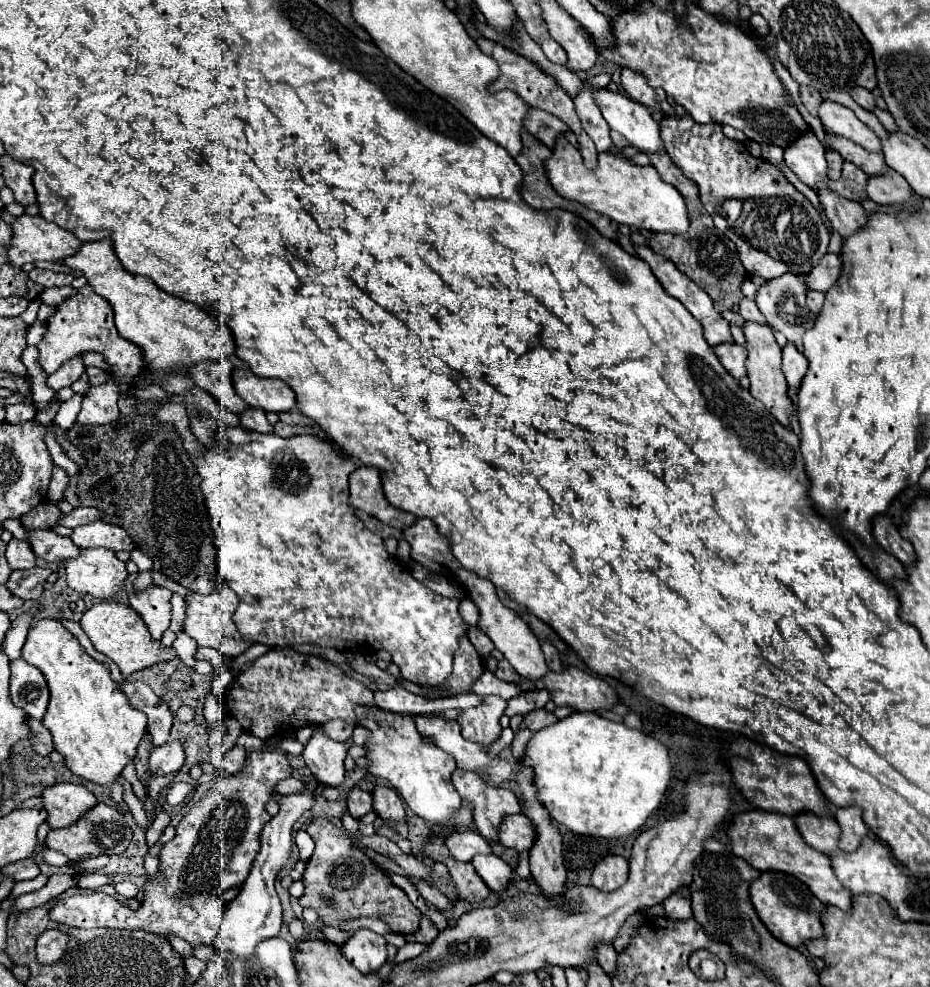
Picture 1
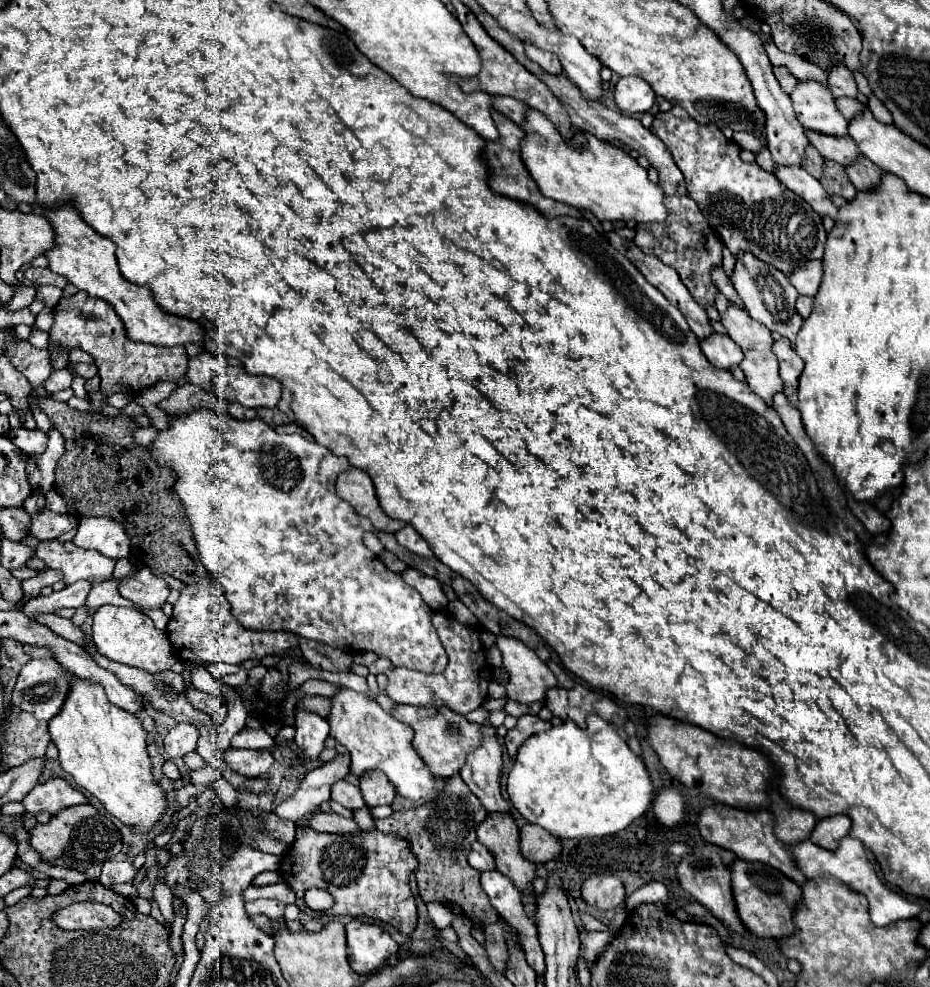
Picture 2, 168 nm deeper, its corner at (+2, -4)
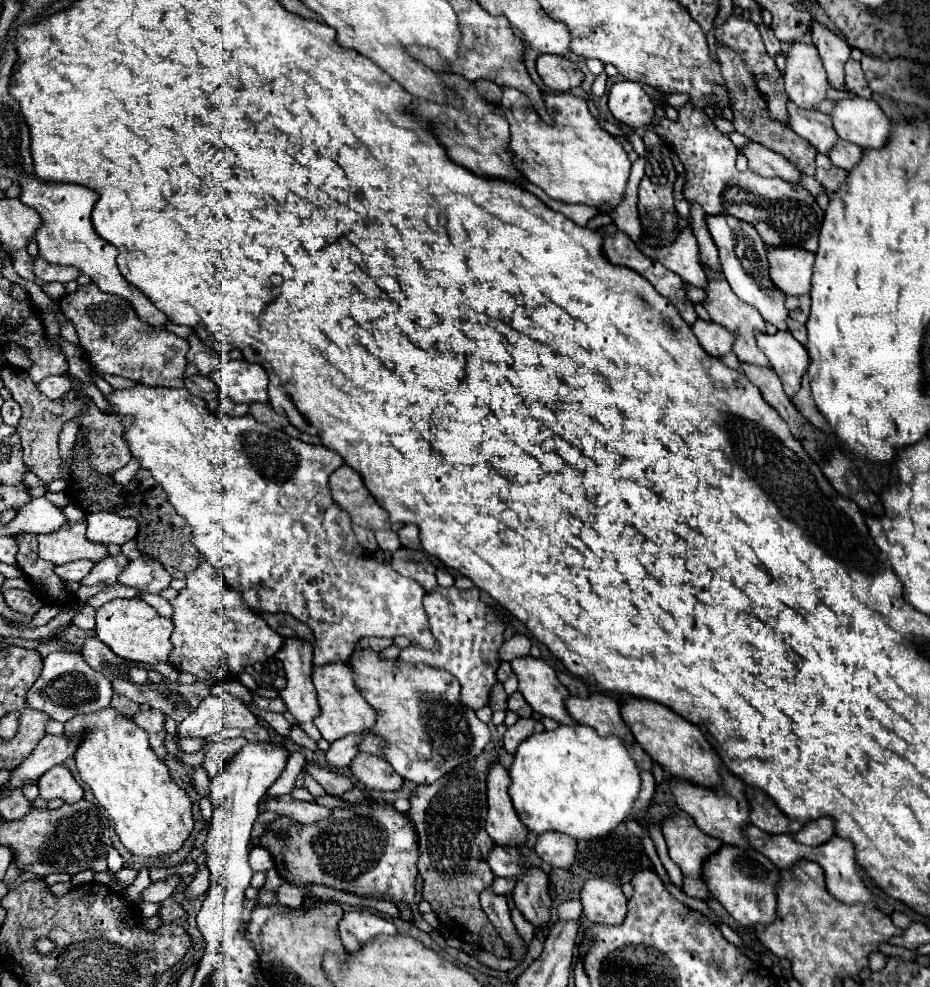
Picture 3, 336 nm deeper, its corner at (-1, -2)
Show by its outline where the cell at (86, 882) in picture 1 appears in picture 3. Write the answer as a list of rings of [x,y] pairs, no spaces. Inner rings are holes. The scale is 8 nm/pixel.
[[[170,875],[170,877],[166,877],[166,879],[162,879],[162,881],[156,881],[156,883],[152,883],[146,891],[144,891],[144,895],[142,895],[142,901],[150,901],[150,903],[160,903],[160,901],[164,901],[164,899],[168,899],[170,895],[172,895],[172,891],[176,889],[176,885],[180,883],[180,875]]]

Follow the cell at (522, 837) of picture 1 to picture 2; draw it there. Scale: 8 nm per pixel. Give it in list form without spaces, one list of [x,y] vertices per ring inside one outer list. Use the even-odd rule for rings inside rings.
[[[527,823],[519,831],[519,851],[531,863],[547,863],[555,855],[559,855],[561,845],[551,833],[547,833],[539,825]]]

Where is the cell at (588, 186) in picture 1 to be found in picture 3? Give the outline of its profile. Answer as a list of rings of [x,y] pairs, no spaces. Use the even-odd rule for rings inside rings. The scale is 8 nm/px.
[[[510,87],[502,89],[502,99],[496,107],[510,123],[508,147],[514,167],[552,199],[592,207],[610,203],[616,207],[624,199],[624,187],[630,171],[630,161],[622,145],[600,127],[582,97],[574,97],[570,93],[546,93],[544,103],[554,121],[552,125],[544,123],[540,115],[532,111],[532,103],[524,93]]]

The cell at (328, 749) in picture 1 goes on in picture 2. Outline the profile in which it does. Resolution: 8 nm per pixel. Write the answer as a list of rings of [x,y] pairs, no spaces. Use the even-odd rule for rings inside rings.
[[[295,713],[295,729],[295,743],[301,749],[301,759],[319,761],[329,735],[329,723],[323,717],[313,717],[313,713]]]

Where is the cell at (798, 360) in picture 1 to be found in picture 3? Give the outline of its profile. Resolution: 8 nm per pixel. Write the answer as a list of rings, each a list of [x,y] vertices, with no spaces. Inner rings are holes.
[[[756,331],[760,351],[768,357],[772,369],[784,385],[784,393],[794,397],[800,389],[800,379],[810,363],[804,345],[800,345],[790,331],[776,331],[774,335]]]

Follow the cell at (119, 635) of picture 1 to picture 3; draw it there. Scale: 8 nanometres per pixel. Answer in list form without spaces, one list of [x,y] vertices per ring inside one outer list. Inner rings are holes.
[[[114,599],[102,605],[96,613],[96,635],[106,643],[118,657],[136,663],[164,663],[170,655],[170,635],[174,631],[172,619],[160,617],[146,601],[134,599]]]

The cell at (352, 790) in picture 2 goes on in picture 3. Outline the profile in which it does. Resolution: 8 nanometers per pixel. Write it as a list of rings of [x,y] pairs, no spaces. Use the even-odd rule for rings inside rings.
[[[308,761],[304,765],[304,769],[324,787],[324,791],[328,795],[342,795],[346,793],[348,789],[352,789],[352,781],[350,777],[346,777],[344,773],[338,773],[338,771],[332,771],[332,769],[326,769],[326,767],[320,767],[318,763],[314,761]]]

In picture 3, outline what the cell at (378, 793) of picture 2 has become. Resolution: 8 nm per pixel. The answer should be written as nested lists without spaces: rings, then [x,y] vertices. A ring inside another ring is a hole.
[[[358,753],[350,763],[350,771],[368,791],[398,791],[402,785],[402,777],[392,771],[390,763],[370,753]]]

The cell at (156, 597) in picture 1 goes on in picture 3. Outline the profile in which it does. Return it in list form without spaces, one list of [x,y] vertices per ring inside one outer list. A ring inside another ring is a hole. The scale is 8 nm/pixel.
[[[140,555],[138,559],[130,561],[128,567],[118,575],[118,581],[128,587],[136,587],[148,593],[160,593],[172,581],[170,573],[164,565],[148,555]]]

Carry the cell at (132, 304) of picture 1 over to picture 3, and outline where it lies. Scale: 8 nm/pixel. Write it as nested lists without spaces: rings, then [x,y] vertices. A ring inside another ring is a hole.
[[[20,175],[20,201],[26,203],[28,207],[36,209],[42,217],[42,225],[36,231],[36,241],[40,247],[40,255],[54,263],[54,265],[74,265],[80,269],[80,273],[92,277],[92,283],[96,283],[104,293],[114,293],[124,297],[126,301],[132,303],[132,307],[136,309],[136,313],[140,315],[140,319],[148,321],[154,327],[162,327],[166,323],[166,315],[156,309],[152,305],[152,301],[138,289],[132,287],[118,271],[116,265],[116,257],[118,257],[118,249],[114,245],[110,245],[108,241],[104,241],[92,227],[90,221],[90,213],[98,201],[98,193],[82,187],[82,185],[74,185],[74,183],[50,183],[50,181],[42,181],[38,175]]]

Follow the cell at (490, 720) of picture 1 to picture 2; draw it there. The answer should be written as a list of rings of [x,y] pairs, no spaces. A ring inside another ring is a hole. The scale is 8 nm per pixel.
[[[495,727],[481,729],[481,745],[467,755],[467,763],[461,769],[461,779],[481,799],[487,811],[507,811],[509,805],[501,795],[501,743],[497,741]]]

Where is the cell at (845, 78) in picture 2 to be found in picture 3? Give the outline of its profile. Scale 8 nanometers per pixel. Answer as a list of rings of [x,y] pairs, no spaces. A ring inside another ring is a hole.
[[[812,21],[810,27],[814,27],[812,43],[820,51],[830,85],[834,89],[844,89],[844,63],[850,59],[850,45],[818,21]]]

